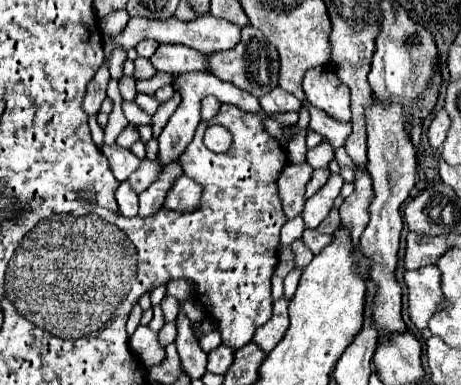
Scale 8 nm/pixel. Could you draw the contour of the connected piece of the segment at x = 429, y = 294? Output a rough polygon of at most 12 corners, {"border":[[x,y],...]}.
{"border":[[439,268],[405,272],[409,316],[423,330],[441,300]]}

